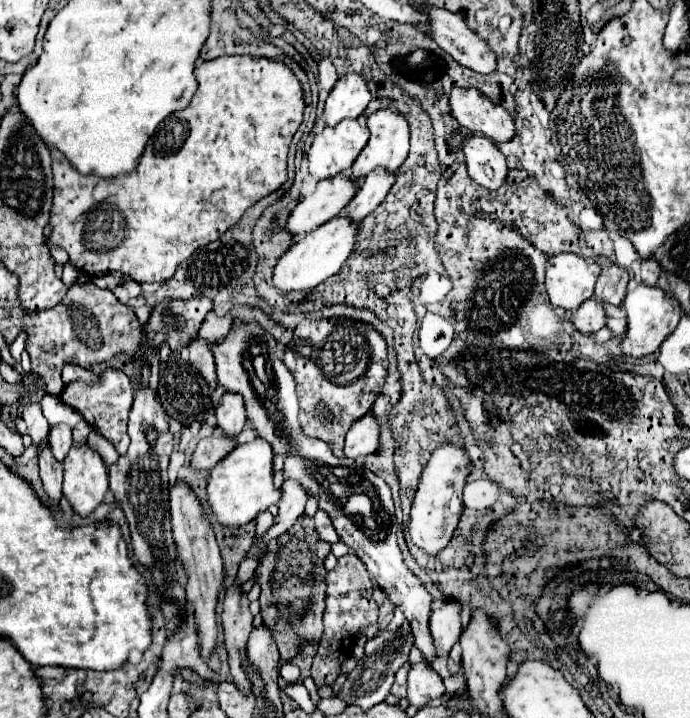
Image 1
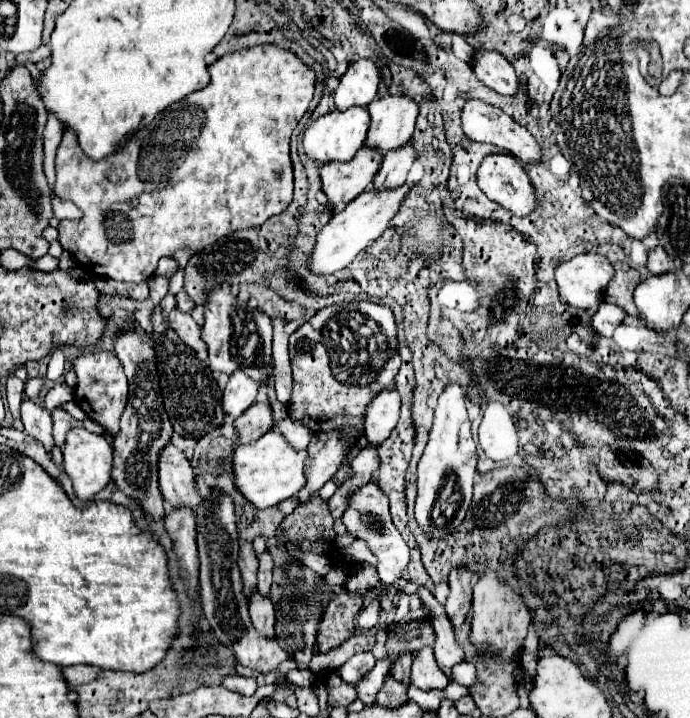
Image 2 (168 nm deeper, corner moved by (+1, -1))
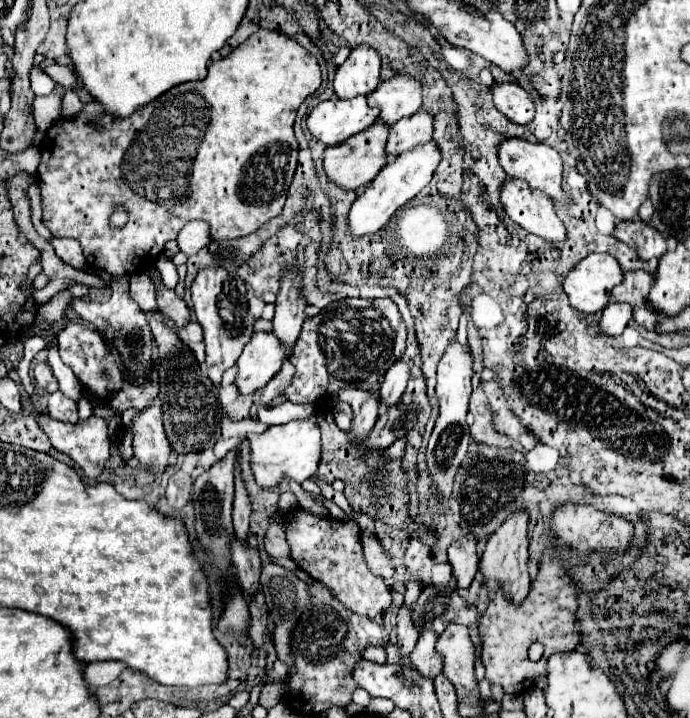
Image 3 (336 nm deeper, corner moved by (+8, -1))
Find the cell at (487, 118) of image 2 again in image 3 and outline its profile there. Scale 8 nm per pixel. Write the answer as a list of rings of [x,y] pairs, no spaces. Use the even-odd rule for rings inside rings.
[[[508,137],[506,141],[502,141],[498,145],[498,159],[500,159],[500,165],[504,167],[504,171],[510,177],[526,179],[532,189],[540,189],[548,197],[566,201],[566,195],[560,189],[560,181],[562,181],[562,159],[560,159],[560,155],[558,155],[556,149],[552,149],[552,147],[544,145],[544,143],[530,143],[530,141],[520,139],[520,137]]]

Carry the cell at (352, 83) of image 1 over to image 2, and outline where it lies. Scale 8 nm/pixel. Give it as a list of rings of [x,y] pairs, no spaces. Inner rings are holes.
[[[359,59],[351,63],[333,93],[335,109],[345,111],[353,105],[369,105],[375,99],[381,83],[381,71],[371,59]]]

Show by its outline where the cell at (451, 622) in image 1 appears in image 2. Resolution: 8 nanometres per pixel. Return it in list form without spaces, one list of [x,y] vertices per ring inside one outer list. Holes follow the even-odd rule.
[[[453,567],[449,573],[449,587],[451,593],[447,597],[445,611],[449,615],[449,621],[459,627],[471,609],[471,593],[473,593],[473,573],[467,567]]]

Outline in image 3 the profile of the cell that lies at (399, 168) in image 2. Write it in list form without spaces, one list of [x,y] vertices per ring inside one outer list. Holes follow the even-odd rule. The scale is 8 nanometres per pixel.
[[[418,111],[412,117],[398,121],[390,127],[390,135],[386,141],[386,157],[392,161],[398,153],[406,149],[414,149],[414,145],[424,145],[432,139],[432,115],[428,111]]]

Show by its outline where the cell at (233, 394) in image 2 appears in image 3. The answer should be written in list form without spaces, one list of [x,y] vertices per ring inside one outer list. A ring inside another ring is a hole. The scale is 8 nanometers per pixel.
[[[254,333],[252,341],[236,361],[236,387],[240,395],[252,395],[260,391],[280,369],[284,349],[272,333]]]

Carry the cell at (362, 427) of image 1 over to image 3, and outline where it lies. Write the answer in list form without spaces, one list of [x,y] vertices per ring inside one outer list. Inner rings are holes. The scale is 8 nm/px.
[[[396,361],[384,375],[384,381],[380,385],[380,397],[382,397],[382,405],[390,407],[390,405],[398,405],[400,397],[406,389],[406,381],[410,377],[410,369],[404,361]]]

